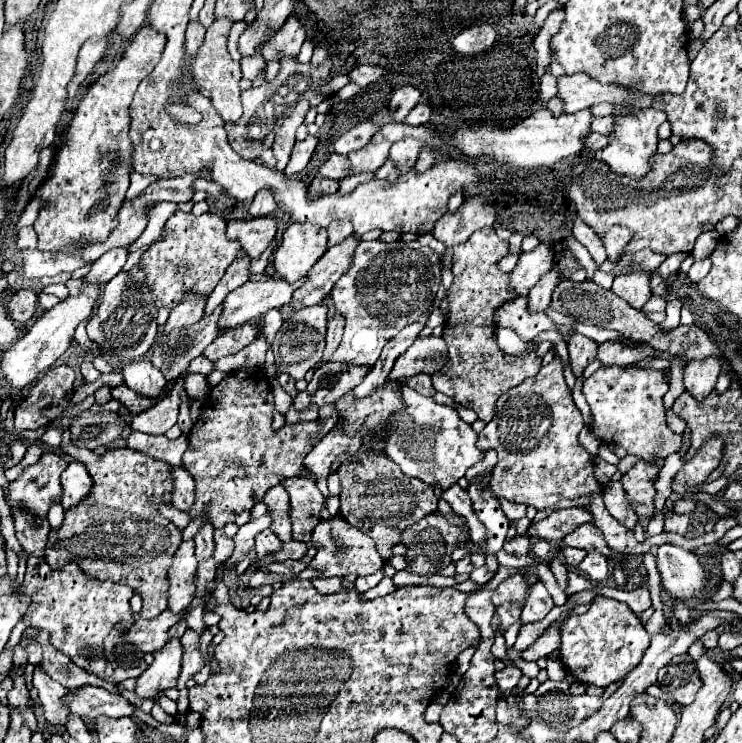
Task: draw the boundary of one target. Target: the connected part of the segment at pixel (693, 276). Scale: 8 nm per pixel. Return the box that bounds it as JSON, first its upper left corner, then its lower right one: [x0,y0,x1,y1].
[688,259,710,283]

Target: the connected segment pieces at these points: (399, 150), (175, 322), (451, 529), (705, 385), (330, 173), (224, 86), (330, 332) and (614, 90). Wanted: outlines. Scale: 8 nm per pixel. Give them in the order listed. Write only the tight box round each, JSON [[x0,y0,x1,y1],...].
[[390,139,420,175],[162,293,206,335],[402,511,470,575],[684,357,720,401],[318,153,350,181],[188,19,242,121],[322,313,345,363],[558,73,654,113]]

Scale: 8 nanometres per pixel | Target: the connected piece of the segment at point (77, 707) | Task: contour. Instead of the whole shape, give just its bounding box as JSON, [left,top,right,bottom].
[62,685,134,719]

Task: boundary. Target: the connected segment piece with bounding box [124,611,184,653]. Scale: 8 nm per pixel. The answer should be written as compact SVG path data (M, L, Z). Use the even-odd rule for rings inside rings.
M164 611L152 621L146 621L134 613L134 625L128 631L124 631L124 637L128 639L128 643L136 645L142 653L156 653L168 641L166 631L180 619L184 619L182 611L180 613Z

